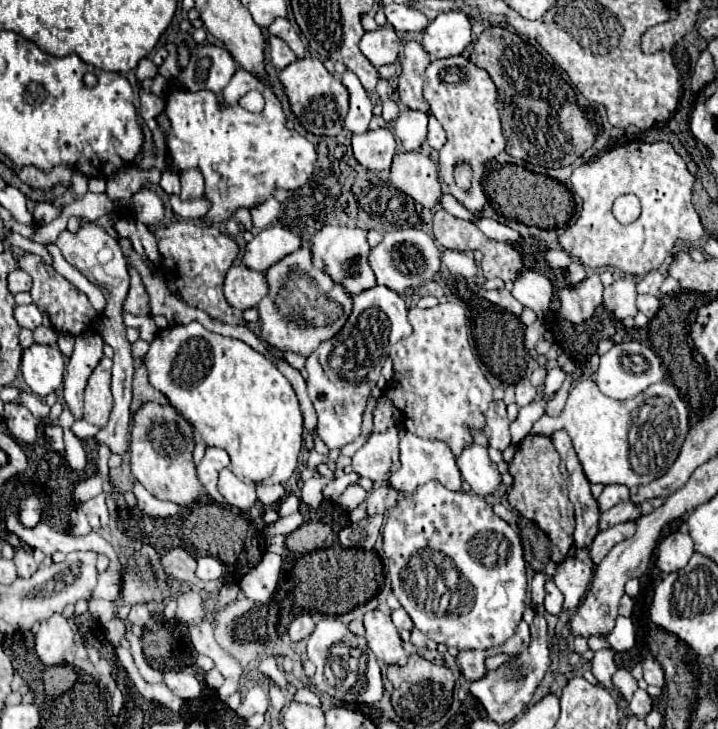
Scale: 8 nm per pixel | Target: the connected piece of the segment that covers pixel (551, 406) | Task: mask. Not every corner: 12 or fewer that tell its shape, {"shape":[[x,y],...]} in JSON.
{"shape":[[572,381],[564,385],[546,405],[546,415],[556,417],[562,411]]}

